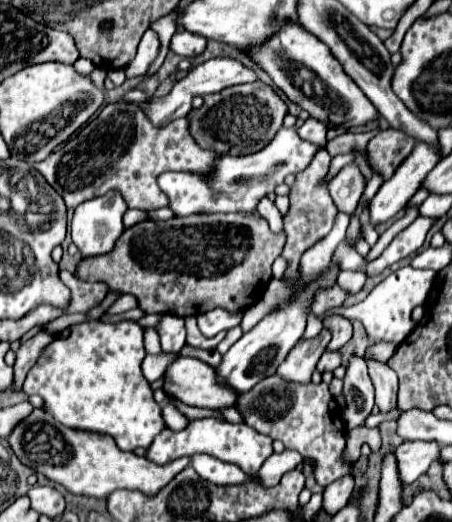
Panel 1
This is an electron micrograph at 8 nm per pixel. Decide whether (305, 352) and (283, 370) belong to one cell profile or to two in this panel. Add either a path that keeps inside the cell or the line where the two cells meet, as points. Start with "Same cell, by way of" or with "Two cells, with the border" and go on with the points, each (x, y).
Same cell, by way of (293, 360)

